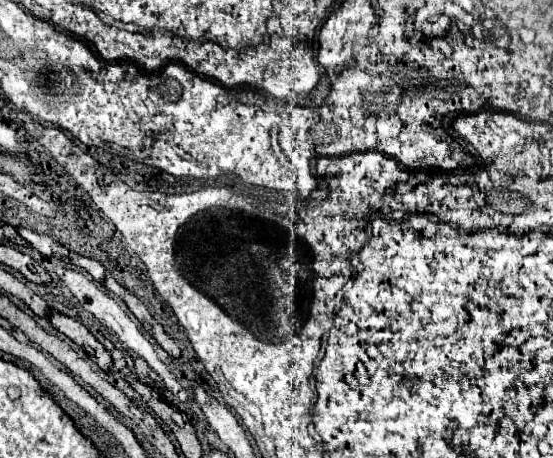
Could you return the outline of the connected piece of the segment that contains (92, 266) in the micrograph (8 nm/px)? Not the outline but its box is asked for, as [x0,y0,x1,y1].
[69,252,105,282]

